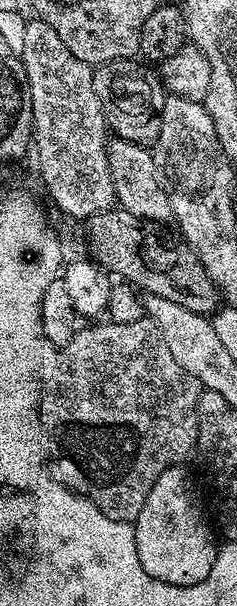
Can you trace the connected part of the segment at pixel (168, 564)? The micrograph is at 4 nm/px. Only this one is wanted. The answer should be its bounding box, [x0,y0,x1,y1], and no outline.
[132,466,219,585]

